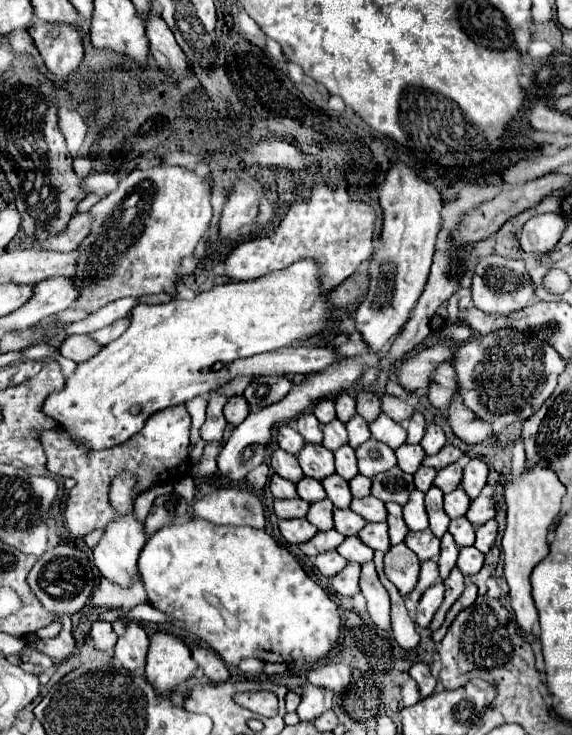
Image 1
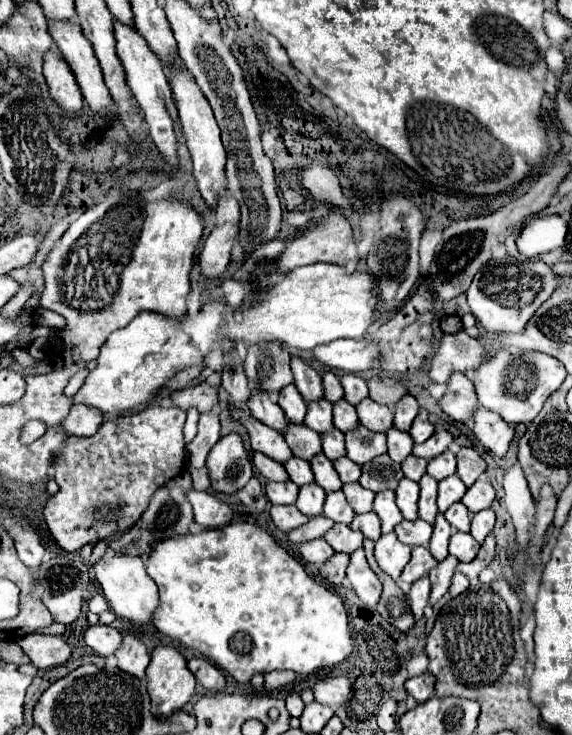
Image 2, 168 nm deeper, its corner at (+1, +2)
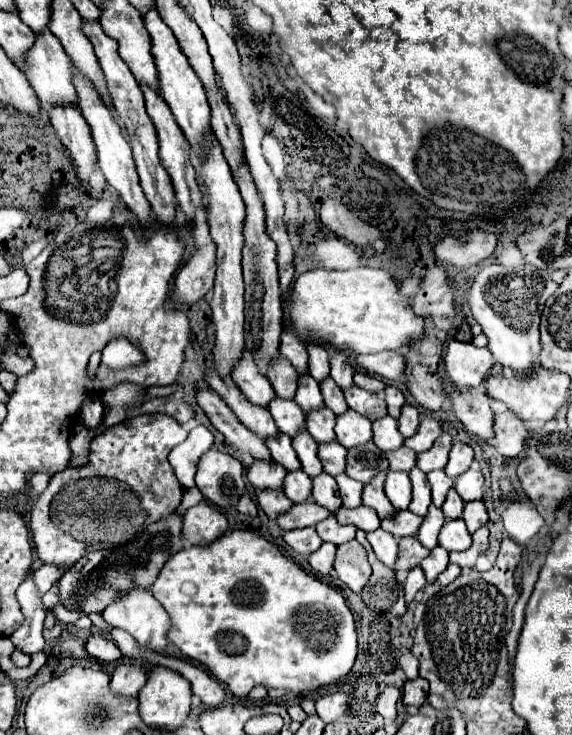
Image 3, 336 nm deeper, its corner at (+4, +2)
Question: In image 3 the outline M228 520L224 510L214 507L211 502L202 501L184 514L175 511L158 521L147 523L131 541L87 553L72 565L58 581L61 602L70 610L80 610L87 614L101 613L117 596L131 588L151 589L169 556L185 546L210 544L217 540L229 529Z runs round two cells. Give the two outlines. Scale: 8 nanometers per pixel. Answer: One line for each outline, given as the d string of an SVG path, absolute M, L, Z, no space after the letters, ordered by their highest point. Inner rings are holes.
M202 501L183 514L182 536L186 546L210 544L229 529L224 510Z
M171 512L167 517L147 523L138 535L125 544L87 553L58 581L62 604L67 609L80 610L87 614L101 613L117 596L125 594L131 588L151 589L168 557L186 546L182 528L183 514Z

